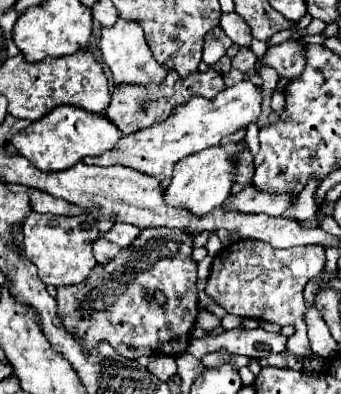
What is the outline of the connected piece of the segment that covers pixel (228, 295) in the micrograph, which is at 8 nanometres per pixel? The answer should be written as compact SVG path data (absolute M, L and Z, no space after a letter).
M238 240L214 256L204 291L212 300L222 304L228 314L274 322L280 326L292 324L296 332L292 339L287 341L286 349L297 356L308 357L312 350L304 324L306 306L302 290L310 278L320 274L322 268L324 268L324 246L310 244L288 250L276 250L266 242Z

